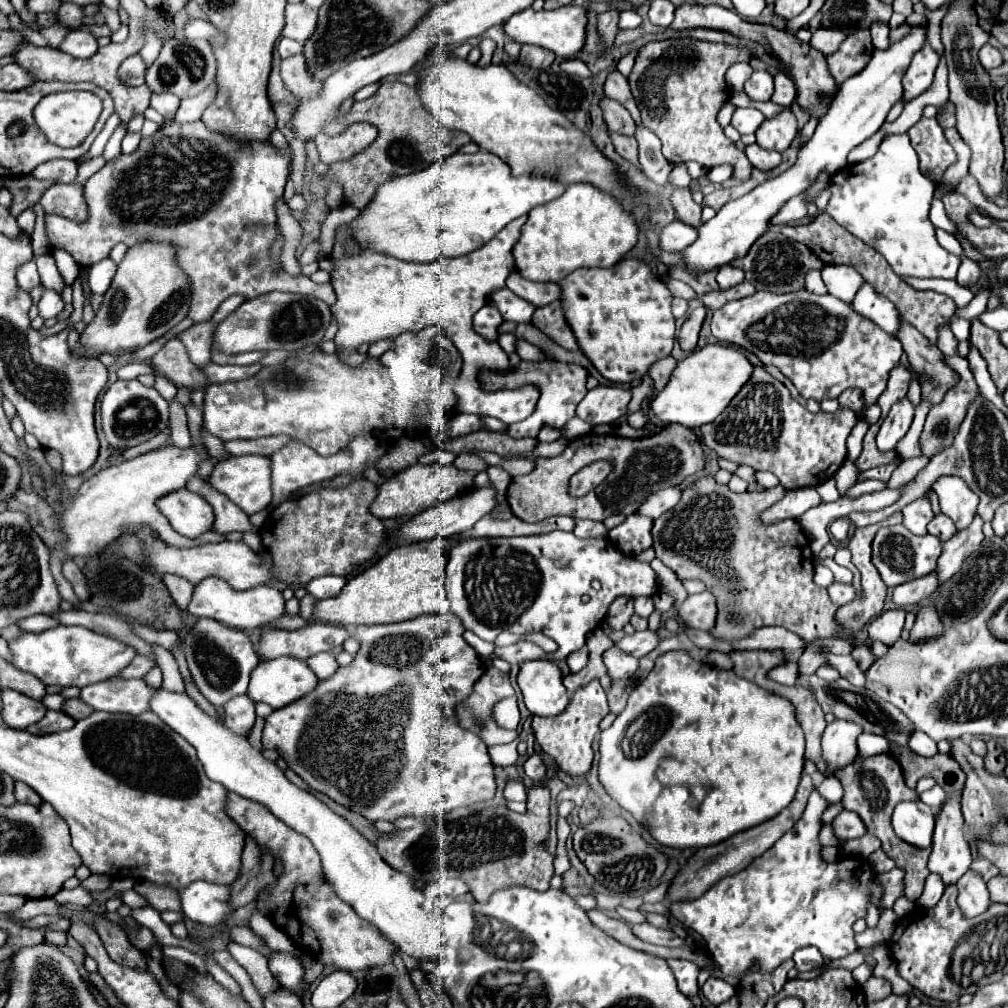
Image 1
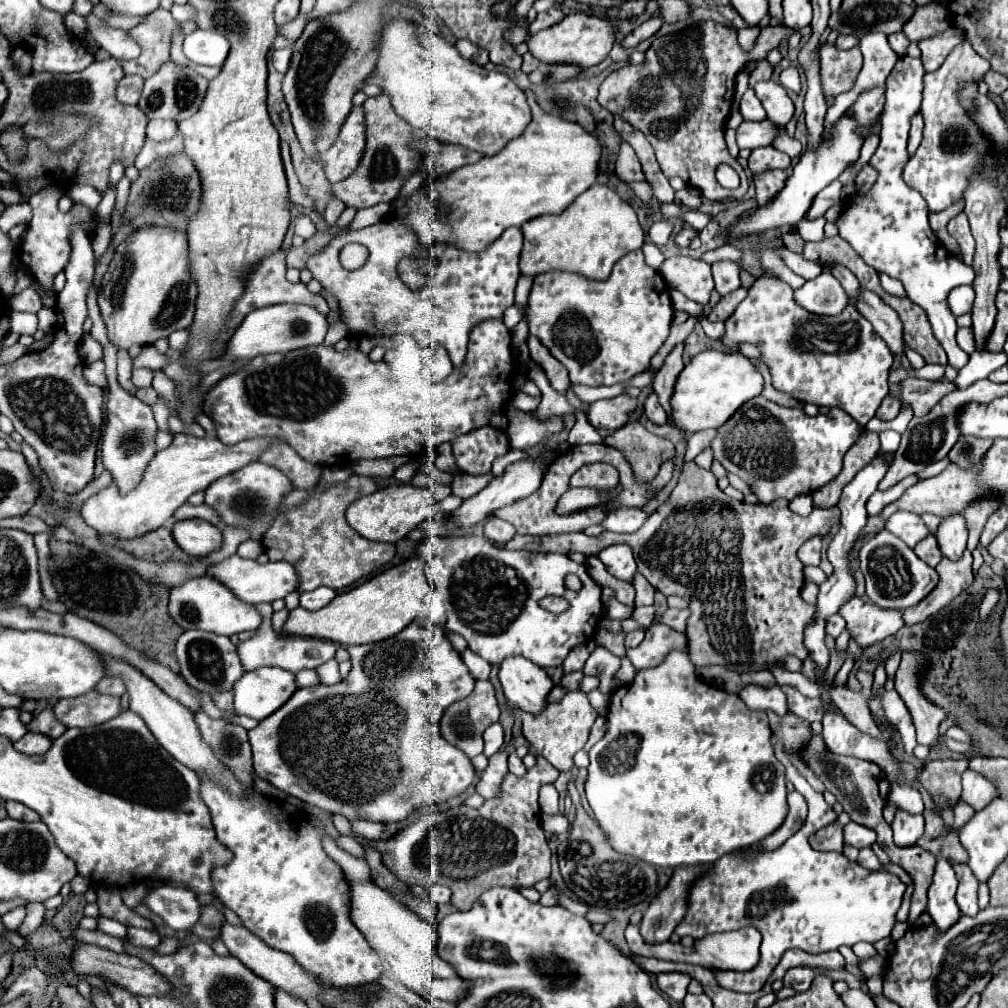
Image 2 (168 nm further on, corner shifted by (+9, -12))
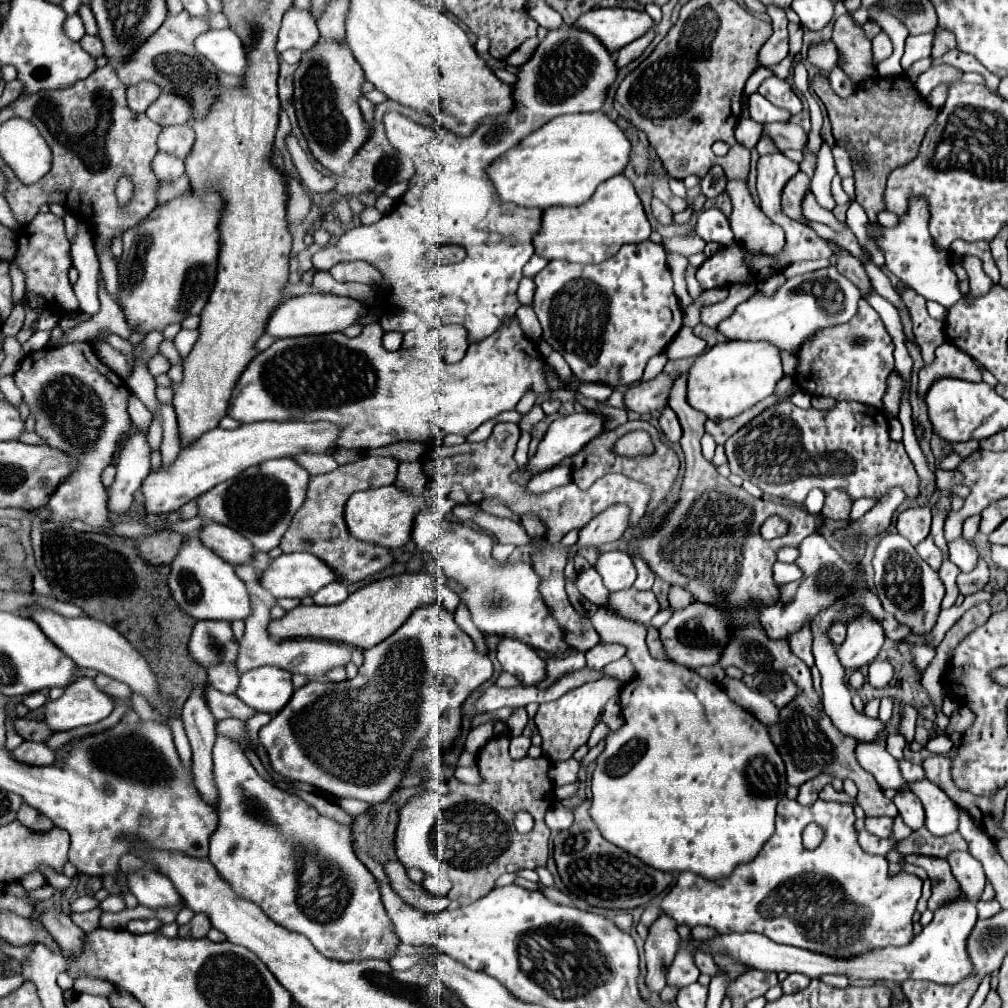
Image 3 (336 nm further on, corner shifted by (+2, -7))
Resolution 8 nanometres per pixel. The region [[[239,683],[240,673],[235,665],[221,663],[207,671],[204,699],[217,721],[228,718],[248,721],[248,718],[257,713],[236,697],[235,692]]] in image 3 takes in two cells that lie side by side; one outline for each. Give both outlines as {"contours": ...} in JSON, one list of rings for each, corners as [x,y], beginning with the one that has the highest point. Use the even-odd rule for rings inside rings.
{"contours":[[[[218,664],[207,671],[207,683],[227,695],[235,694],[240,683],[240,673],[235,665]]],[[[207,682],[204,685],[204,699],[210,713],[217,721],[228,718],[248,721],[248,718],[257,713],[253,708],[244,704],[235,694],[227,695],[219,692]]]]}

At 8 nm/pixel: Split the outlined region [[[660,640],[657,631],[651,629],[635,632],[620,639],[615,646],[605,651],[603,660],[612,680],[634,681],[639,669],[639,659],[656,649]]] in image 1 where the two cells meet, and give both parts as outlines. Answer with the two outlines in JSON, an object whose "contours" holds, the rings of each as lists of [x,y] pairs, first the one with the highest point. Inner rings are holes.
{"contours":[[[[648,629],[622,637],[620,641],[615,643],[615,648],[640,659],[641,657],[648,655],[652,650],[656,649],[659,640],[660,636],[657,631],[651,631],[651,629]]],[[[612,646],[611,649],[605,651],[603,660],[608,668],[607,675],[612,680],[626,679],[634,681],[635,674],[639,669],[639,659],[637,657],[621,652],[618,648]]]]}

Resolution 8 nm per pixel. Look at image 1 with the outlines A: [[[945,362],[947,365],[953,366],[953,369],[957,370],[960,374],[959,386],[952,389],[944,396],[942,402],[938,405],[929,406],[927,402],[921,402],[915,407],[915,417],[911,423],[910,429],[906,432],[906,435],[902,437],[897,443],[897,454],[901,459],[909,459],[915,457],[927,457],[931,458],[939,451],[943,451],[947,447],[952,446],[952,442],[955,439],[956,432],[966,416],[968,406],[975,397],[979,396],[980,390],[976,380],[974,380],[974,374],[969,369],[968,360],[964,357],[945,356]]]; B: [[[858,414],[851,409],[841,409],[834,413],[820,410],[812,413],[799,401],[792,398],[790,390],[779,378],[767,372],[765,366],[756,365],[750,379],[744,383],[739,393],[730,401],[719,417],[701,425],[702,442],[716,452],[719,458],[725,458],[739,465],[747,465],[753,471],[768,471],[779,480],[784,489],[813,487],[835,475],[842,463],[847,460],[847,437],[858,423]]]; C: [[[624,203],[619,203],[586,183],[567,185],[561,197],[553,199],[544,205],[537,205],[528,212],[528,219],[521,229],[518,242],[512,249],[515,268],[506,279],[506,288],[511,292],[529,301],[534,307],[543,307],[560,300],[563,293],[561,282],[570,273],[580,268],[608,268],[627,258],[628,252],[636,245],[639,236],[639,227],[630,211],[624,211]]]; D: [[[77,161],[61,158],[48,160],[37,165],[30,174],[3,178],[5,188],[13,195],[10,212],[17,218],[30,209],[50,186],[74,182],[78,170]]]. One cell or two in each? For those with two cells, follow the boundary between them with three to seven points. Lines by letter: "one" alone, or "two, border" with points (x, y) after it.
A: two, border (931, 406), (926, 414), (919, 437), (920, 450), (923, 455)
B: one
C: two, border (514, 268), (526, 279), (541, 282), (560, 282)
D: two, border (29, 174), (38, 179), (50, 178), (57, 183)

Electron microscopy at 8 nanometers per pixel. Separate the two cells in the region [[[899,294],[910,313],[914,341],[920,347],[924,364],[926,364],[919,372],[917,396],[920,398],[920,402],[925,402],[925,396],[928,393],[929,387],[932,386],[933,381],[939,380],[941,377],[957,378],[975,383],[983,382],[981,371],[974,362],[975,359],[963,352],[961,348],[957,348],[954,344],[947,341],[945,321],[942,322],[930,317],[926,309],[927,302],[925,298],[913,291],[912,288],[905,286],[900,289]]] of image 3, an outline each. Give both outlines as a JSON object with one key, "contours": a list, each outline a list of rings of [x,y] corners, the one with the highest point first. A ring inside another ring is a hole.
{"contours":[[[[904,286],[900,289],[899,294],[910,313],[914,341],[922,351],[924,364],[932,364],[936,360],[938,347],[947,342],[945,321],[931,318],[926,309],[925,298],[913,291],[912,288]]],[[[949,341],[944,342],[937,349],[936,360],[932,364],[924,365],[919,372],[917,396],[920,402],[925,402],[925,396],[933,381],[941,377],[951,377],[968,382],[983,382],[982,374],[977,364],[969,354],[963,352]]]]}

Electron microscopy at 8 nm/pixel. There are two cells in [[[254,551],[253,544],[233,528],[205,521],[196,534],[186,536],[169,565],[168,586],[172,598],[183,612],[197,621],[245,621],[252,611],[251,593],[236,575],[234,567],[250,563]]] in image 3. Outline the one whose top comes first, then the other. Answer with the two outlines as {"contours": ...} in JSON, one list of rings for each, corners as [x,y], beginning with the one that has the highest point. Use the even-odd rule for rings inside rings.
{"contours":[[[[205,521],[196,535],[203,546],[226,560],[228,564],[232,564],[233,567],[251,562],[255,551],[253,544],[233,528]]],[[[196,534],[186,536],[169,567],[168,586],[171,596],[188,616],[197,621],[218,620],[226,623],[245,621],[250,616],[251,593],[246,583],[236,575],[232,564],[203,546]]]]}

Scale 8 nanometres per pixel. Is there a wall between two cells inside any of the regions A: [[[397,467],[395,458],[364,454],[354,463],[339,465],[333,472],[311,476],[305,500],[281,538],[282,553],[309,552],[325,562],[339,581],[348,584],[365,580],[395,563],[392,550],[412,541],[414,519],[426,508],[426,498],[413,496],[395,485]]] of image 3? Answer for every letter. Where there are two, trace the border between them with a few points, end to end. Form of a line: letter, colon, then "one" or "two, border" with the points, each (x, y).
A: two, border (394, 484), (356, 491), (343, 508), (343, 519), (350, 533), (392, 549)

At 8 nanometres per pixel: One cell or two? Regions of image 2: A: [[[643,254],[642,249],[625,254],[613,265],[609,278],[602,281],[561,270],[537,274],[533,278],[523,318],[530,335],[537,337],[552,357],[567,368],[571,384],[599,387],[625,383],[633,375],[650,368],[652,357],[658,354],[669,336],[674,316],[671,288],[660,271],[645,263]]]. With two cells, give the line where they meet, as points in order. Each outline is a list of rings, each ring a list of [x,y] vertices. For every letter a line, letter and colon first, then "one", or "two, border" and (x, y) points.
A: one

